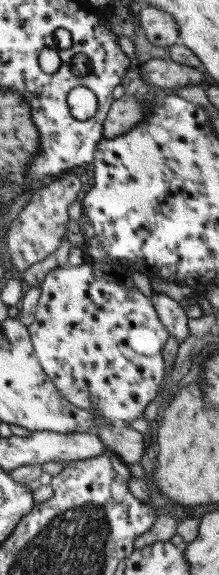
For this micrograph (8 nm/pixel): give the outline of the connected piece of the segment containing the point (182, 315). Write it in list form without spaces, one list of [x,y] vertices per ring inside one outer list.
[[[158,293],[152,294],[151,303],[154,305],[158,320],[167,330],[167,336],[172,335],[178,342],[184,341],[189,332],[186,327],[188,317],[183,303]]]

